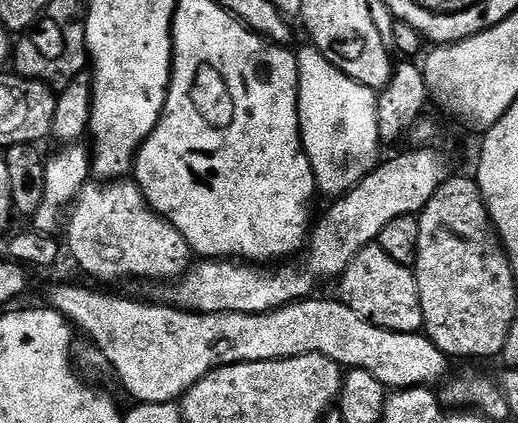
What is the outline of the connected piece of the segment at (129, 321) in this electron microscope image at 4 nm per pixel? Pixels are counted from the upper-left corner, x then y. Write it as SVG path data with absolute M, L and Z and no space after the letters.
M64 287L61 291L53 293L50 303L65 319L74 324L79 330L81 327L81 329L92 338L89 340L91 340L96 348L106 357L108 367L111 368L111 370L116 370L116 375L120 378L120 383L124 386L125 393L133 395L133 400L135 400L136 403L176 403L177 401L183 400L184 394L193 385L198 381L202 381L202 377L206 377L210 372L219 367L238 365L239 363L253 363L254 361L278 361L279 359L289 359L290 357L298 357L299 355L309 355L310 353L318 353L319 355L330 357L344 369L354 367L366 369L366 373L374 373L374 377L378 377L378 381L382 381L382 385L386 389L428 387L429 385L439 384L441 380L449 374L449 356L445 355L442 349L438 349L438 345L434 345L434 341L430 341L427 335L423 333L387 331L378 325L374 325L370 321L366 321L362 317L358 317L358 313L354 313L354 309L350 309L339 298L316 298L317 297L297 299L295 303L288 303L284 307L279 307L276 311L263 311L262 313L234 313L233 311L223 311L222 313L202 313L200 315L197 311L185 311L175 305L165 305L160 301L157 301L157 303L139 303L136 299L123 299L120 295L107 295L104 291L91 291L88 287Z

